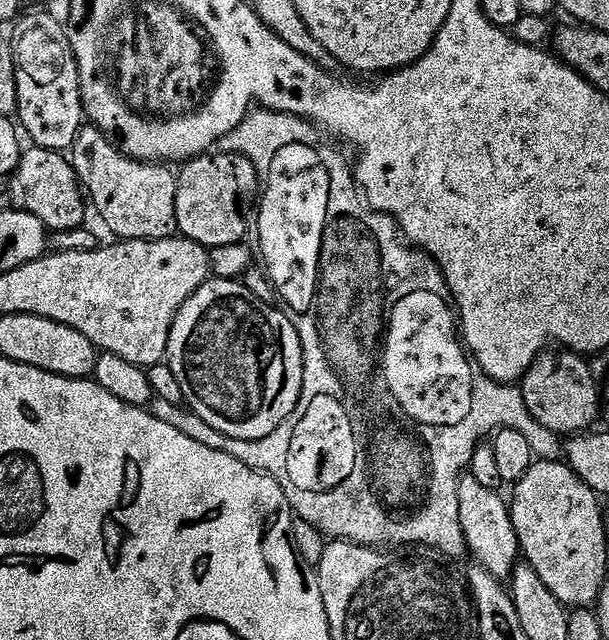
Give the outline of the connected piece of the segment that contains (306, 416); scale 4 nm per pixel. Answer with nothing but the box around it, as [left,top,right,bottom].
[151,108,563,560]

